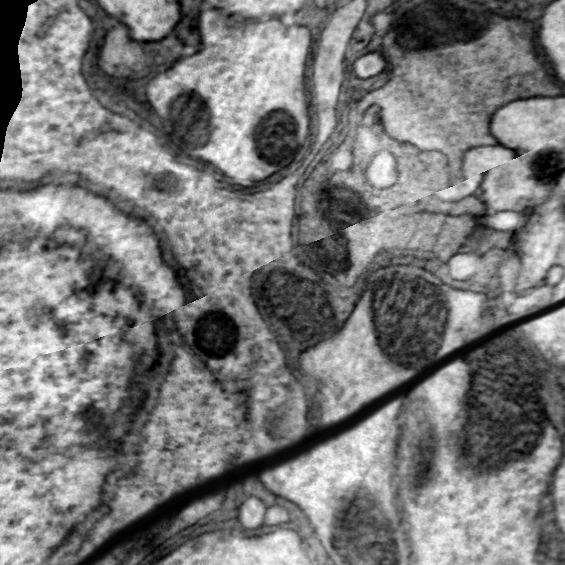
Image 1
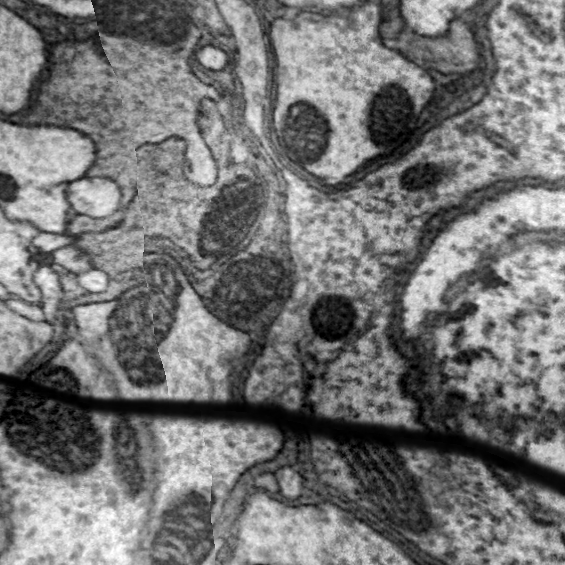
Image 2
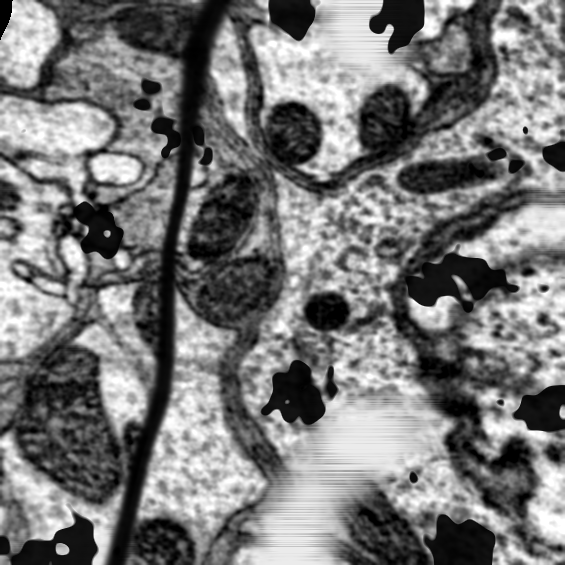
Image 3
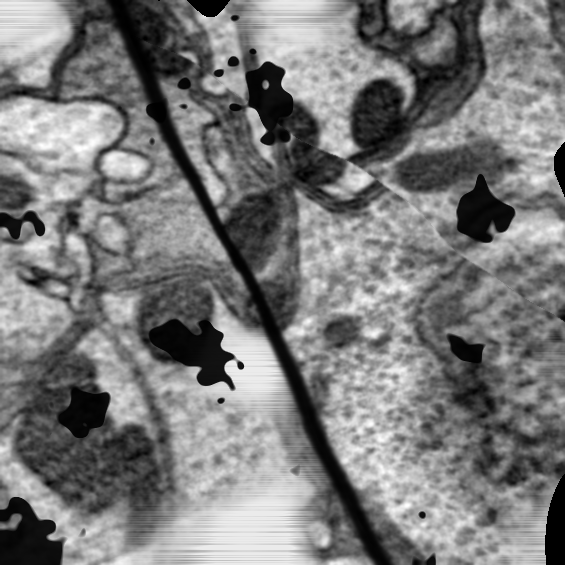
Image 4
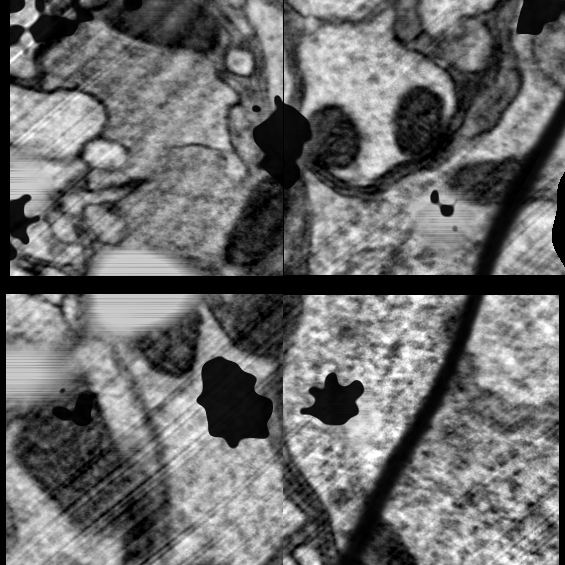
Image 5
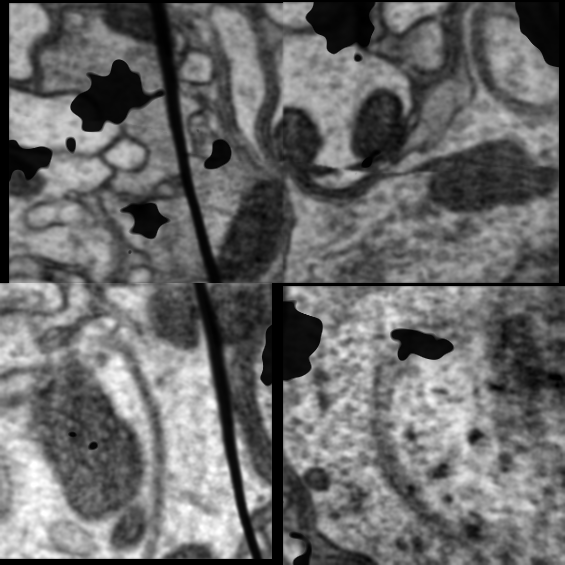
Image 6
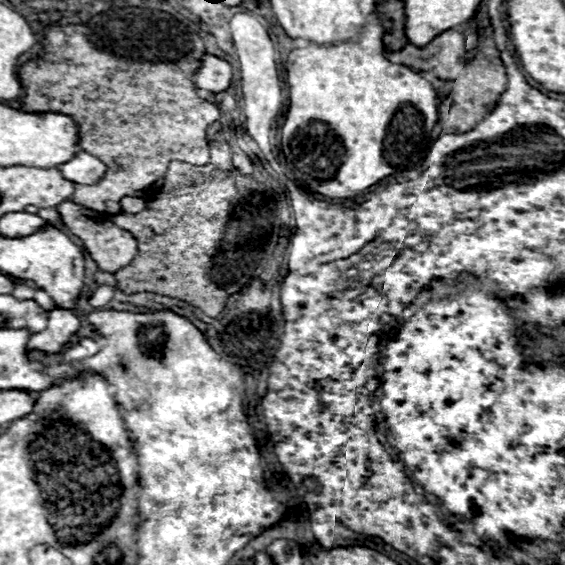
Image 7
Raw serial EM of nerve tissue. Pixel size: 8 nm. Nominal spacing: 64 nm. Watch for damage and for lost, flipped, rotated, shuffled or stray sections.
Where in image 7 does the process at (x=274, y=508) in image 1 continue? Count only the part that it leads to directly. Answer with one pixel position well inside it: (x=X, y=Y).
(x=263, y=563)

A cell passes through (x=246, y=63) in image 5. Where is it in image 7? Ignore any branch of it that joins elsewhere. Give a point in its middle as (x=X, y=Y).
(x=216, y=76)

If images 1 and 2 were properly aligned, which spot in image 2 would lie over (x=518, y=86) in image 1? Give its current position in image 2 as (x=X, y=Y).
(x=66, y=113)

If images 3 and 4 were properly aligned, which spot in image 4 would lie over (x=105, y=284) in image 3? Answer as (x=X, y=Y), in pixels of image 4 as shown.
(x=106, y=286)

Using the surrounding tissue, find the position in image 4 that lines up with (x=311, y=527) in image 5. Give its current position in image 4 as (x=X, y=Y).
(x=324, y=503)

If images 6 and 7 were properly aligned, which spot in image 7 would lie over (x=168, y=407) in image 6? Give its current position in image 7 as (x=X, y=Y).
(x=145, y=432)

